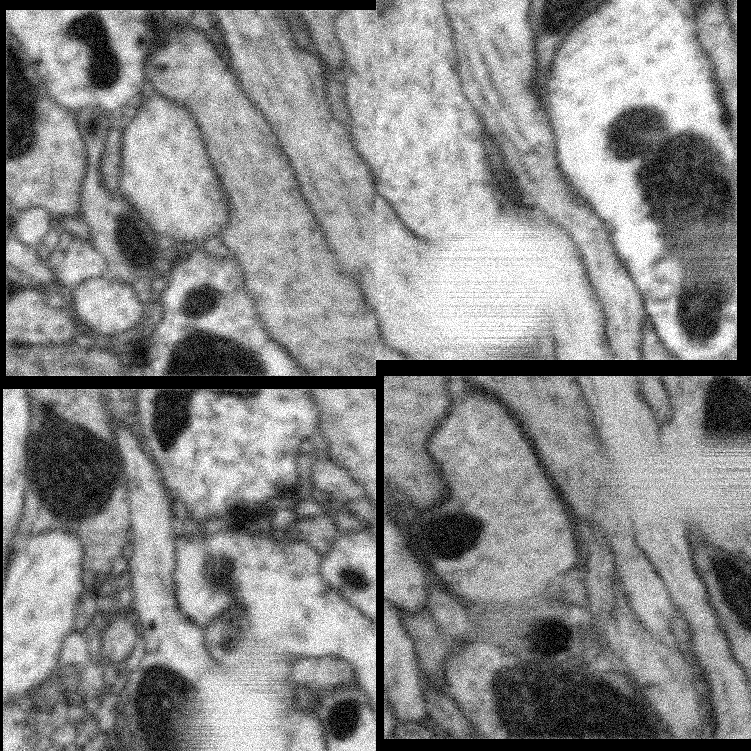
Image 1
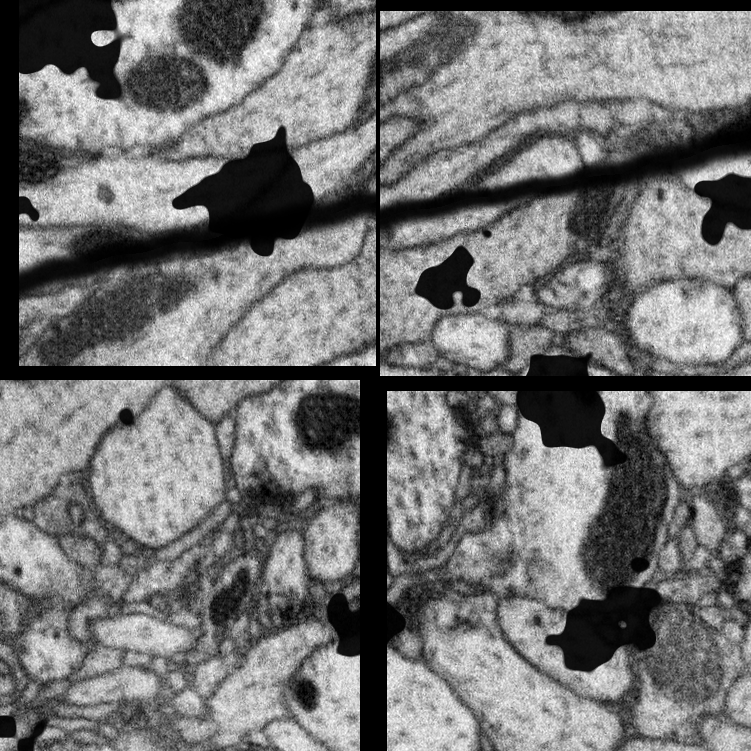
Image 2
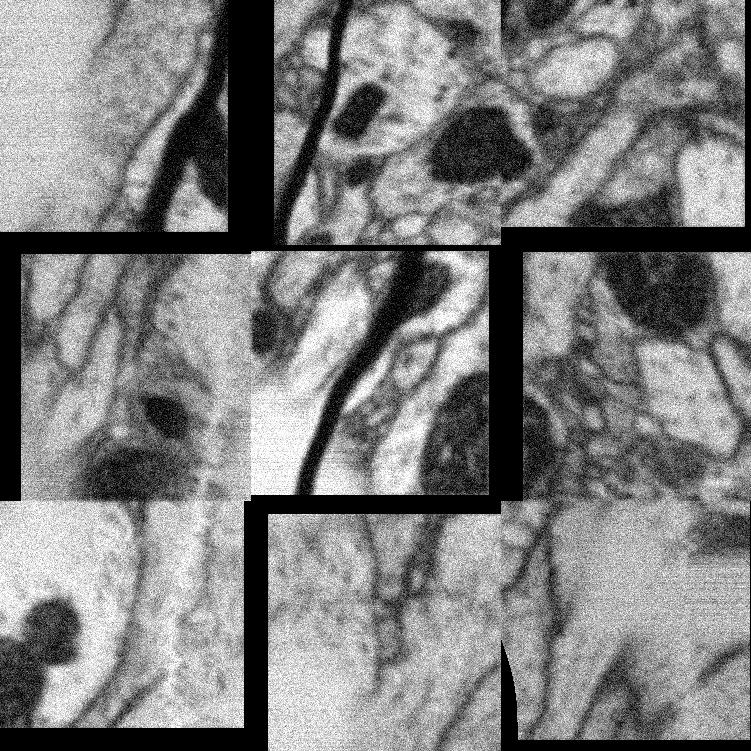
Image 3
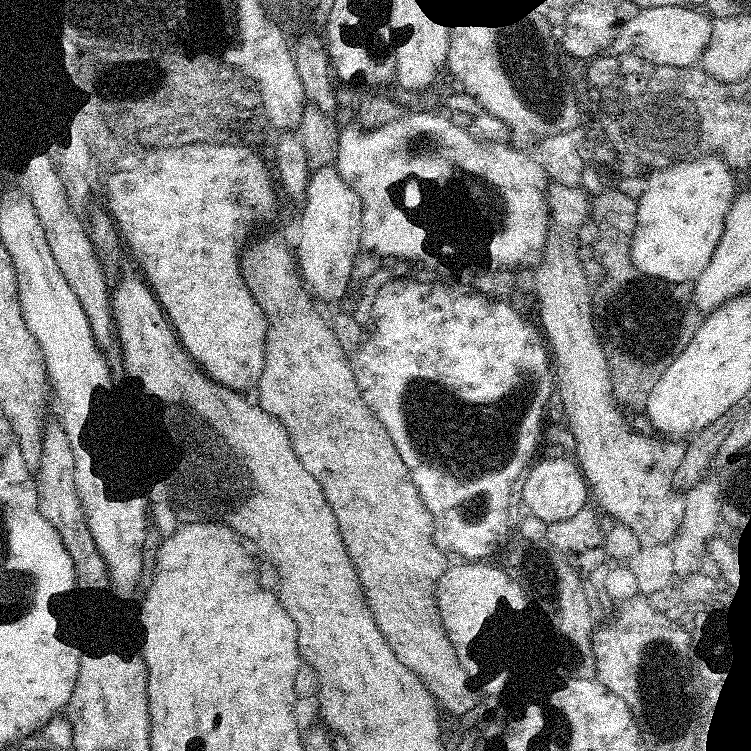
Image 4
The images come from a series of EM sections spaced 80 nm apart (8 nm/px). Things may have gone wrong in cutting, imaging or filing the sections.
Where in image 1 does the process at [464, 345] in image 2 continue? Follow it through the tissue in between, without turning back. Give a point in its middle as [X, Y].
[360, 569]

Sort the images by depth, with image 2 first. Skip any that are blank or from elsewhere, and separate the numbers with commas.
2, 4, 3, 1

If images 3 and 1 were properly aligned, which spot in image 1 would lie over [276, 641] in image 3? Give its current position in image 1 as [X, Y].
[421, 99]

